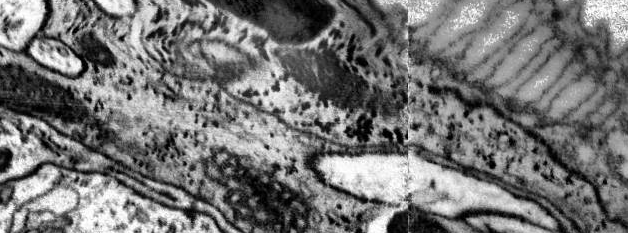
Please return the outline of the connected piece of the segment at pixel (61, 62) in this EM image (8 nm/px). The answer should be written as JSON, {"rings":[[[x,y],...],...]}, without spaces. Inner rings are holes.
{"rings":[[[37,35],[37,39],[31,39],[25,53],[31,55],[39,65],[67,77],[77,77],[83,71],[83,61],[79,55],[65,47],[65,43],[49,39],[45,35]]]}

